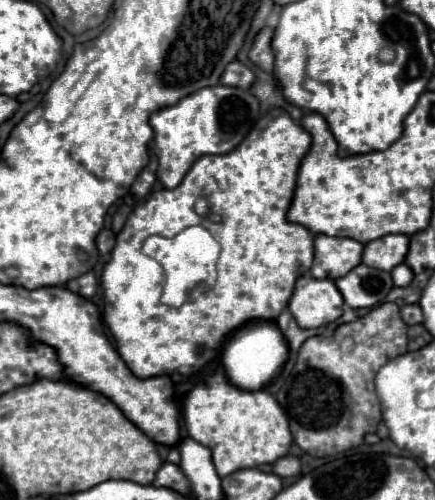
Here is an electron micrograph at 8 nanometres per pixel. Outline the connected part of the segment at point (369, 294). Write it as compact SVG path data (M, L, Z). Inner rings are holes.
M357 265L345 277L335 279L345 303L353 309L359 307L373 307L375 303L383 301L385 295L391 291L393 281L387 271L379 271L367 265Z

